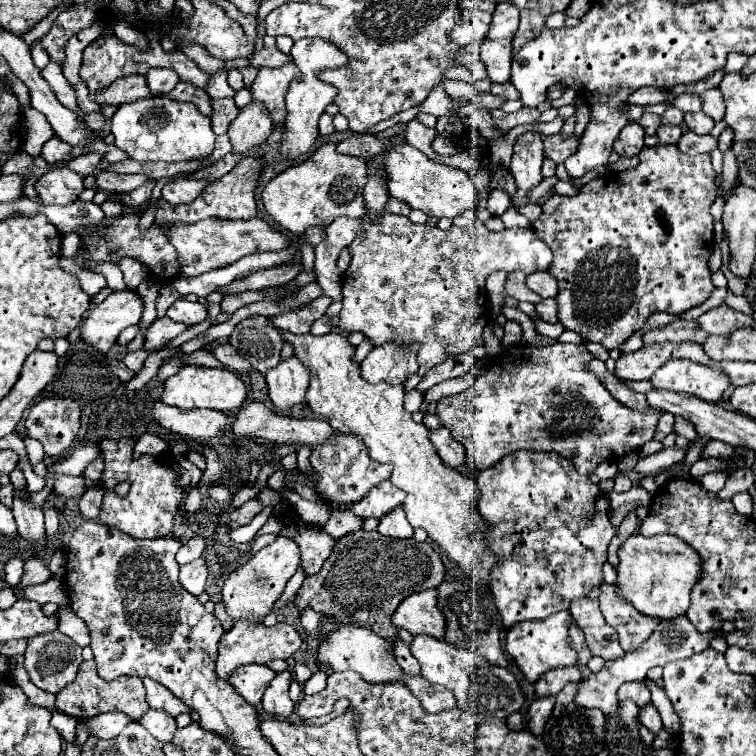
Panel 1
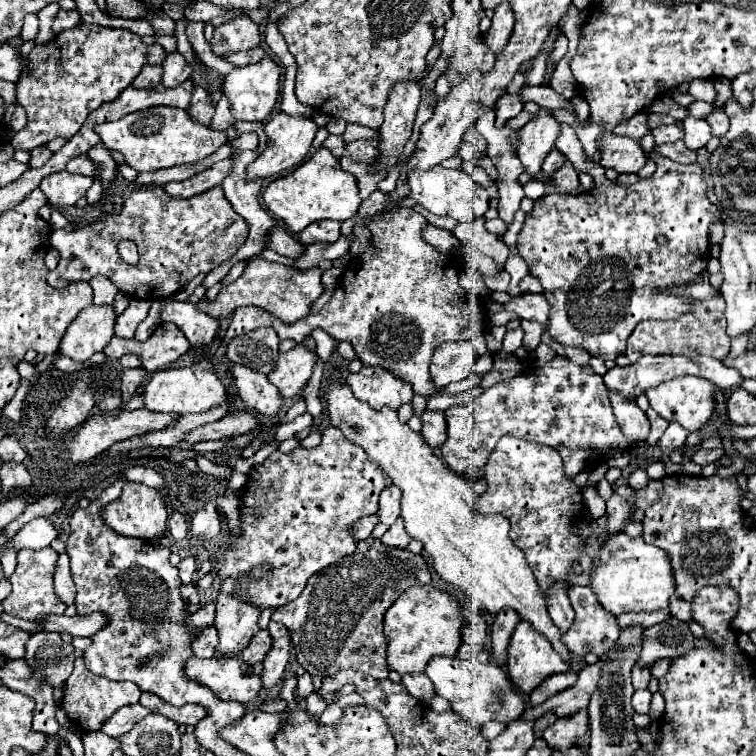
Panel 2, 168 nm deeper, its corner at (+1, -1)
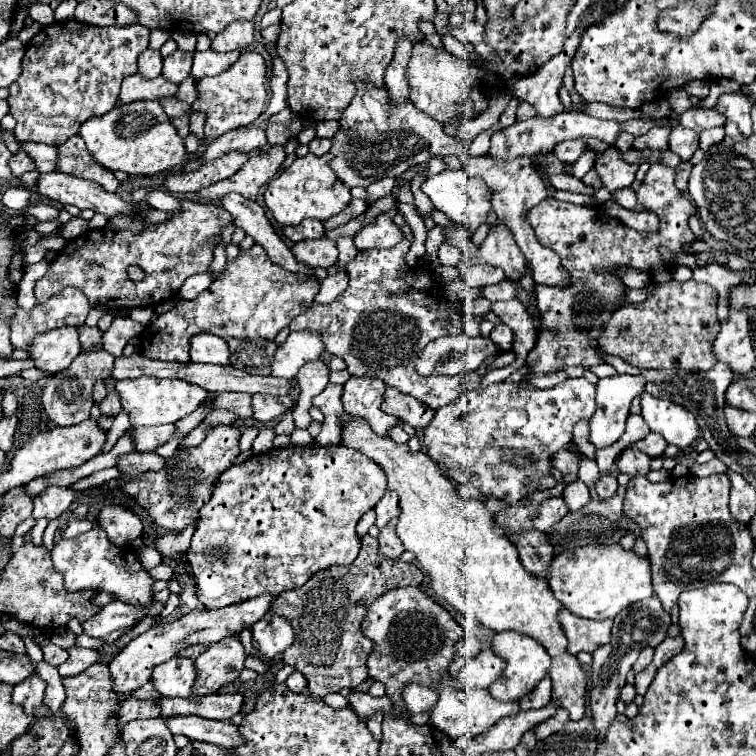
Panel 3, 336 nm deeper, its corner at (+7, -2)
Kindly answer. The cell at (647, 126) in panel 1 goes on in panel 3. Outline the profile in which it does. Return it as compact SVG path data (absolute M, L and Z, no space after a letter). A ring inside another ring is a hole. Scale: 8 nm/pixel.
M560 112L550 120L532 118L526 122L514 122L502 132L492 134L492 146L488 154L500 160L512 160L516 156L540 156L540 154L548 154L558 142L568 140L568 138L580 138L580 136L594 136L606 144L614 144L620 132L622 128L620 128L620 122L616 120L598 120L598 118L580 114L580 112Z

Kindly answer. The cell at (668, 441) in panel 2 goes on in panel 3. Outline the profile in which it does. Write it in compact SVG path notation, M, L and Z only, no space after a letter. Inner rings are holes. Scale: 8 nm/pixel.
M648 434L644 440L636 442L634 446L640 448L642 452L646 452L650 458L658 458L658 456L662 456L662 452L666 450L668 444L666 444L664 438L660 438L658 434Z

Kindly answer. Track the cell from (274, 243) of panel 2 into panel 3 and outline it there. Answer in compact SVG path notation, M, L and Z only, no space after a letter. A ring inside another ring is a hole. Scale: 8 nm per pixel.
M326 238L304 240L304 242L294 244L290 250L298 262L304 262L308 266L322 266L322 268L332 266L338 256L336 244Z

